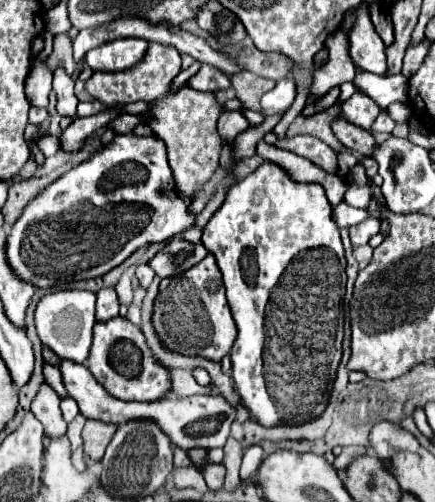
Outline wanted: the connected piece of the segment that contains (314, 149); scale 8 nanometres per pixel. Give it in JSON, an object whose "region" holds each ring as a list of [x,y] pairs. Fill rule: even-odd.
{"region":[[[297,136],[291,140],[285,138],[285,140],[277,140],[275,146],[309,158],[329,174],[337,172],[337,154],[319,138],[313,138],[313,136]]]}

